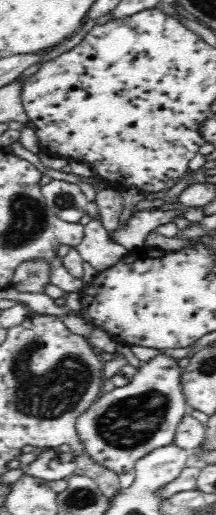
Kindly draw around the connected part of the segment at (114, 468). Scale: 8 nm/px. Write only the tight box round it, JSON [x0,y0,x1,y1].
[75,354,187,475]

